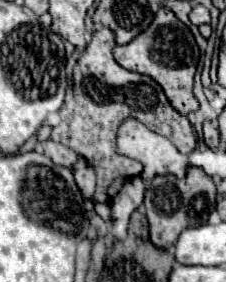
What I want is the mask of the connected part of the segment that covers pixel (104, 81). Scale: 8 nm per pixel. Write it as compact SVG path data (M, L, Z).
M103 27L93 33L91 43L85 47L73 69L73 105L61 113L61 123L53 129L51 135L51 139L81 153L89 165L93 165L97 173L97 189L93 199L99 203L109 203L129 177L137 177L137 173L141 173L141 165L137 165L137 161L129 161L115 151L117 125L121 125L125 117L137 117L151 131L165 135L181 153L191 153L197 147L195 131L189 119L173 109L161 85L147 75L123 69L113 59L113 47L115 35L111 29Z

